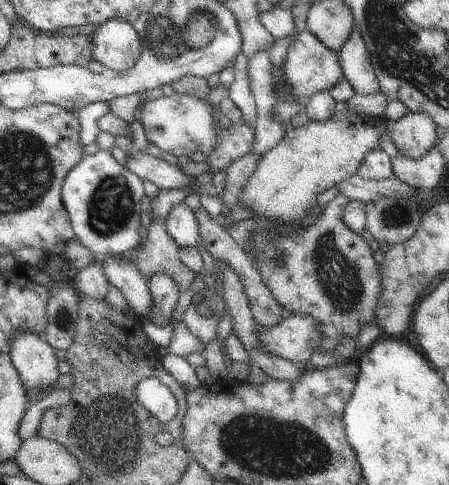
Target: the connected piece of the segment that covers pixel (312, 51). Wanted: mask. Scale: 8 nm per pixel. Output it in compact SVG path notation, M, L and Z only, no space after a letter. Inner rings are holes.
M307 28L304 29L287 49L287 56L282 64L282 82L273 79L273 94L278 101L278 92L282 86L290 90L289 102L303 102L320 91L329 91L342 78L343 69L338 54L326 48Z

